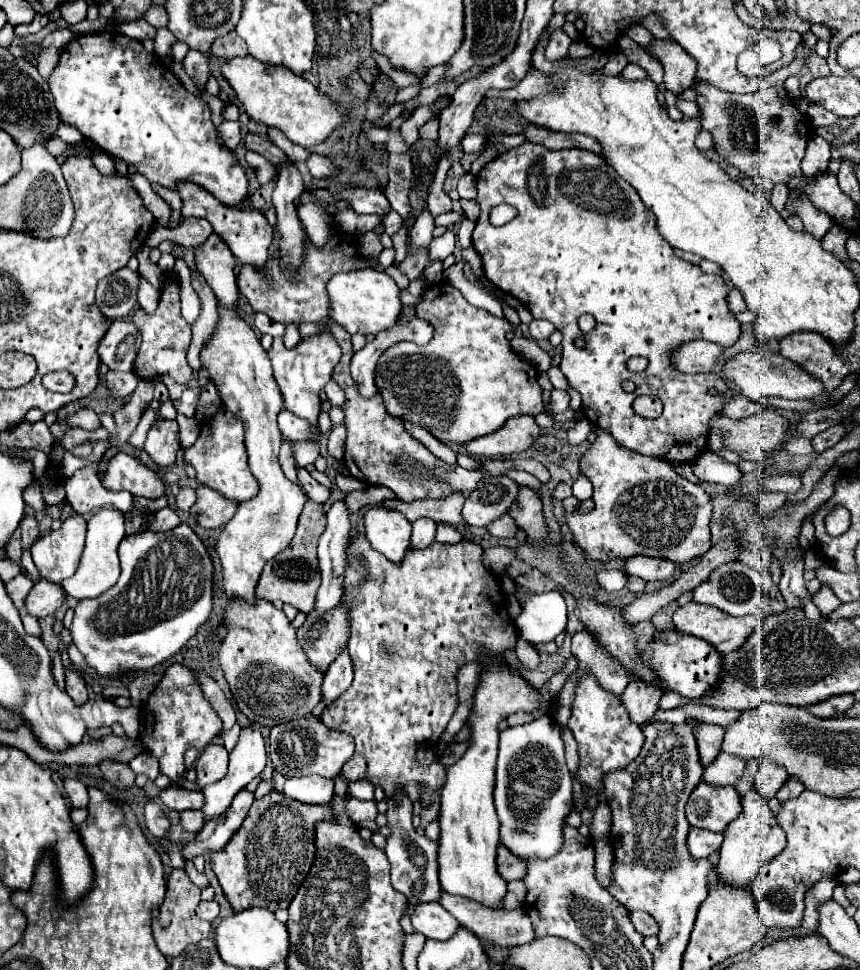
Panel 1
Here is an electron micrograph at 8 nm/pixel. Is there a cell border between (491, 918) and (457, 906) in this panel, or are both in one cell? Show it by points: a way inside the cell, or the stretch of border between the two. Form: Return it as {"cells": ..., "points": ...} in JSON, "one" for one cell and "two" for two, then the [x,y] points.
{"cells":"one","points":[[474,920]]}

